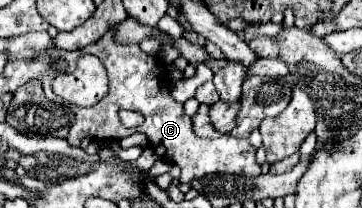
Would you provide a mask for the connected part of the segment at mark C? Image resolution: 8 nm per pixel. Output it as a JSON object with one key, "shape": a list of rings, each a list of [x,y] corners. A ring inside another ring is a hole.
{"shape":[[[109,29],[99,41],[79,49],[79,51],[57,51],[53,53],[55,59],[75,61],[75,57],[83,53],[99,51],[99,57],[103,57],[103,65],[109,75],[109,93],[93,107],[89,109],[75,109],[75,123],[69,129],[69,143],[75,147],[81,143],[83,137],[109,141],[109,139],[123,139],[131,133],[145,133],[151,141],[151,147],[155,153],[163,159],[169,159],[181,167],[181,183],[191,183],[193,179],[199,179],[209,173],[235,173],[235,175],[251,175],[257,177],[261,173],[261,165],[255,161],[255,147],[249,143],[249,139],[237,139],[231,135],[221,135],[217,139],[201,139],[191,129],[191,117],[185,115],[183,103],[177,103],[171,97],[169,81],[165,79],[163,71],[159,67],[165,67],[159,57],[147,55],[139,49],[139,45],[129,43],[117,43],[113,37],[113,31]],[[119,111],[139,111],[143,115],[143,125],[139,127],[123,127],[119,121]]]}

